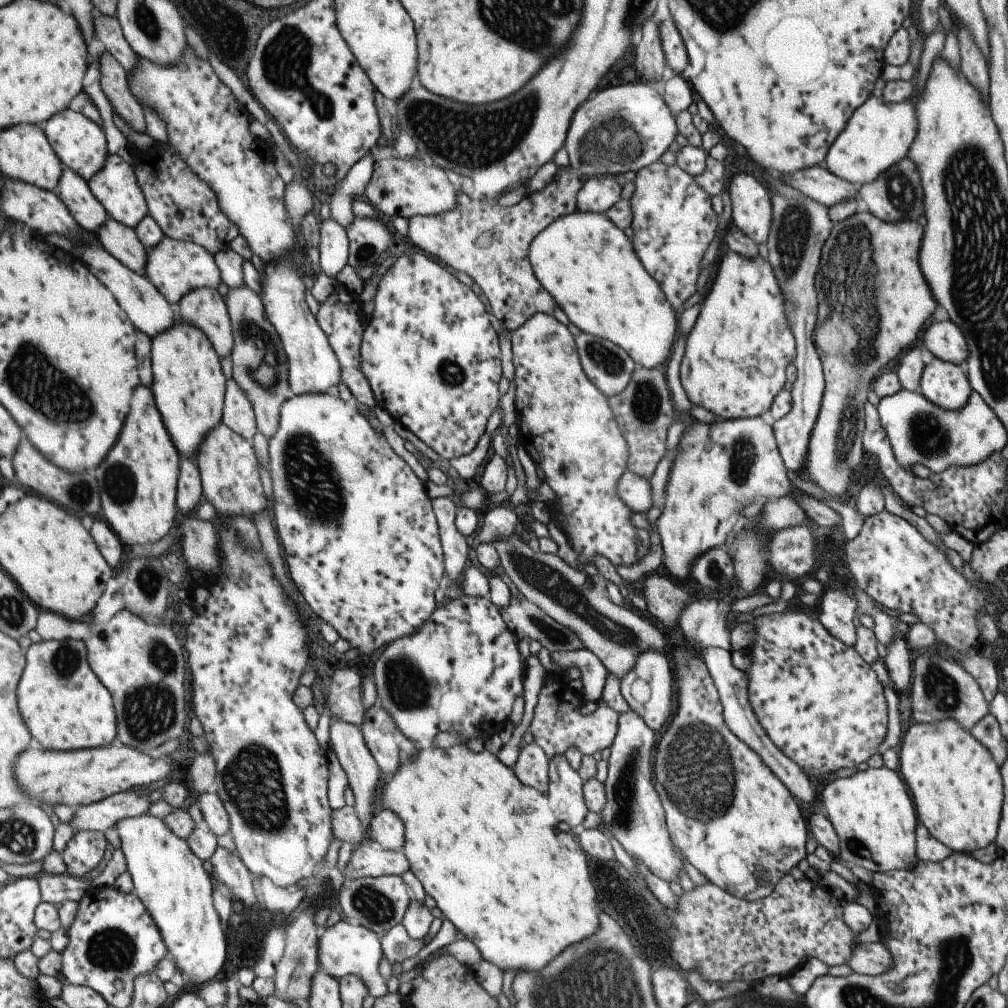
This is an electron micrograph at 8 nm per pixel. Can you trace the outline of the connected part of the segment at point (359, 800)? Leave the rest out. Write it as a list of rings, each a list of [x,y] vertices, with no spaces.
[[[332,717],[327,726],[327,745],[328,749],[337,757],[341,768],[345,771],[349,788],[354,794],[354,806],[356,815],[366,831],[369,821],[371,820],[371,804],[375,798],[375,790],[379,784],[379,767],[376,760],[365,746],[360,727],[357,724],[345,723]]]

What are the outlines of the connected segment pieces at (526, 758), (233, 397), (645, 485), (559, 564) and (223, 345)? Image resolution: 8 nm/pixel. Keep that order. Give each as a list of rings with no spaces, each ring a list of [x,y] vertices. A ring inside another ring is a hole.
[[[534,742],[526,744],[518,752],[512,771],[524,784],[545,793],[548,787],[548,758]]]
[[[233,376],[228,380],[222,422],[250,440],[256,432],[256,422],[251,403],[245,396],[245,390],[239,386]]]
[[[625,469],[618,478],[616,493],[632,512],[645,513],[651,507],[649,481]]]
[[[516,531],[509,534],[507,538],[493,541],[492,545],[498,554],[498,559],[505,576],[511,580],[524,598],[537,608],[540,608],[549,618],[555,620],[557,624],[573,632],[575,638],[579,639],[582,646],[595,654],[603,663],[607,673],[614,674],[618,681],[634,665],[638,652],[645,649],[663,651],[665,635],[661,634],[662,631],[657,630],[649,622],[643,620],[643,618],[639,618],[635,612],[613,604],[607,598],[606,588],[603,587],[603,579],[597,582],[591,581],[587,569],[582,569],[581,567],[577,569],[572,568],[563,562],[560,557],[557,557],[556,554],[534,552],[529,548],[526,540]]]
[[[198,288],[181,300],[178,316],[201,327],[221,357],[232,353],[235,339],[226,300],[217,289]]]

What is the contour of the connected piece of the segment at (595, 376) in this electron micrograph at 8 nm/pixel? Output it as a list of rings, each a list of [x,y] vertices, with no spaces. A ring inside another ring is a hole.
[[[579,333],[574,341],[581,368],[589,382],[607,398],[619,394],[635,368],[629,355],[615,344],[589,333]]]

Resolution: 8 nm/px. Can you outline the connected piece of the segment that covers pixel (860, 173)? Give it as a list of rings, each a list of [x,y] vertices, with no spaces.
[[[916,96],[900,103],[888,103],[881,98],[867,98],[848,118],[843,130],[833,139],[825,153],[825,168],[841,180],[861,186],[875,180],[906,154],[916,133],[913,105]]]

